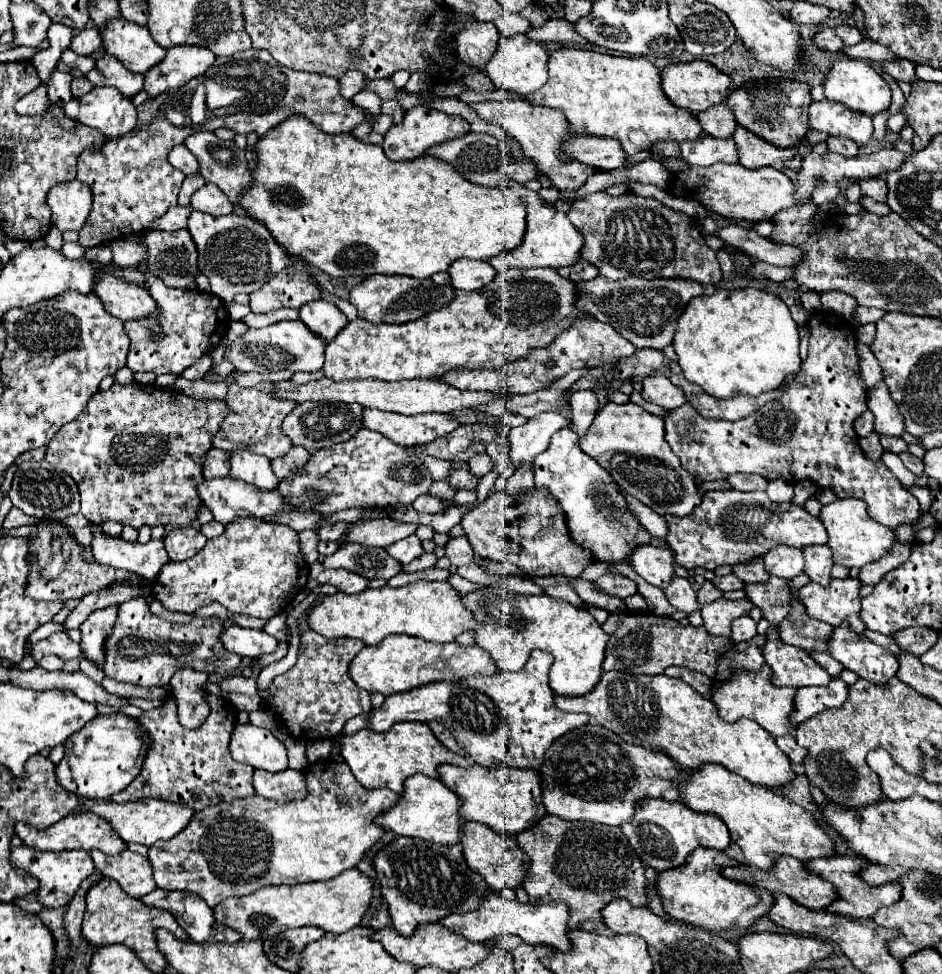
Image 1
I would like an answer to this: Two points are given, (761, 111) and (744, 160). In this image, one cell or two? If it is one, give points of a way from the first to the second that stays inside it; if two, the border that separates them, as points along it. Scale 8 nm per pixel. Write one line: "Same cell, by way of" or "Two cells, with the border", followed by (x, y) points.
Two cells, with the border (737, 125), (748, 130), (748, 133), (755, 134), (762, 141), (767, 141), (768, 145), (777, 146), (780, 149), (800, 148)

